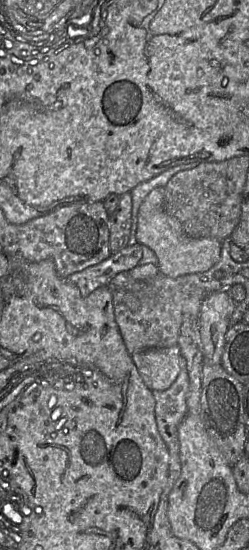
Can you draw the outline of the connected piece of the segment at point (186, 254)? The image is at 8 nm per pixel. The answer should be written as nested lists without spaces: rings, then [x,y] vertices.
[[[164,187],[152,189],[142,202],[136,224],[136,242],[154,251],[160,273],[171,278],[208,271],[219,262],[222,248],[222,242],[216,238],[192,238],[185,234],[180,222],[165,210]]]

